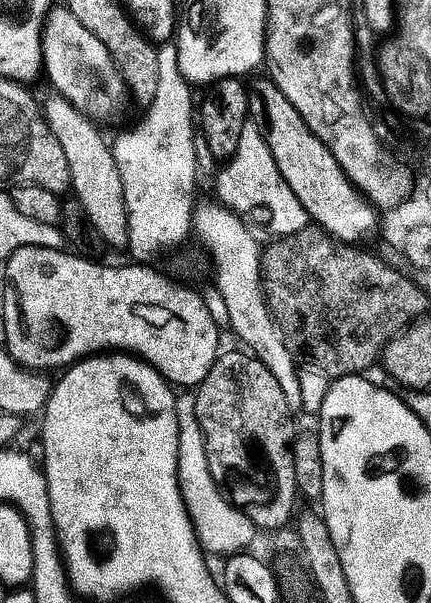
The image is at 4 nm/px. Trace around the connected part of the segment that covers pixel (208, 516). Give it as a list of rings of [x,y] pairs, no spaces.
[[[196,439],[193,443],[182,444],[179,488],[182,490],[183,500],[186,501],[200,546],[210,556],[230,557],[240,554],[241,545],[251,541],[253,530],[257,527],[250,516],[242,508],[237,509],[221,491],[220,482],[211,473],[202,440]]]

